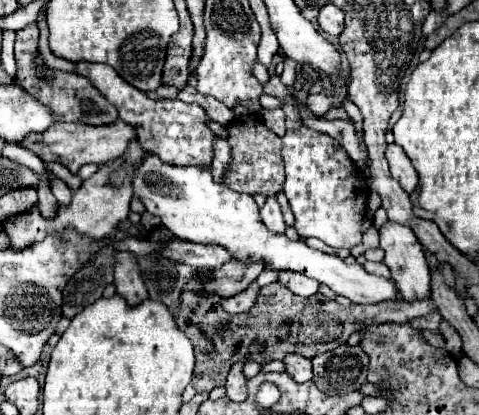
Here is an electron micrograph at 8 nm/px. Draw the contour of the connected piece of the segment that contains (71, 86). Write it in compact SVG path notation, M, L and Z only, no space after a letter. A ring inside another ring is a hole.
M28 24L26 28L16 32L16 84L20 84L24 90L30 90L42 104L50 106L58 118L58 122L84 122L84 124L106 124L118 120L116 108L90 84L88 78L76 74L76 72L62 72L48 66L40 66L36 62L36 48L38 48L38 26Z

